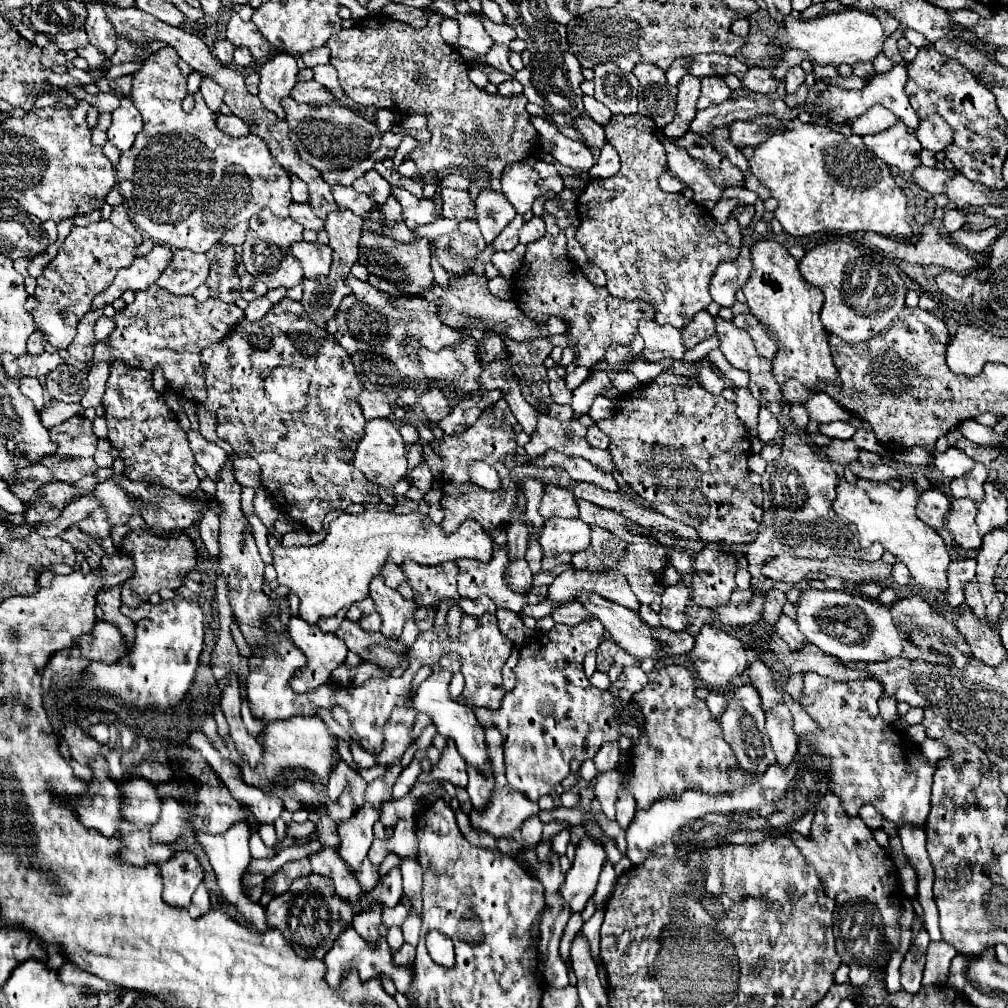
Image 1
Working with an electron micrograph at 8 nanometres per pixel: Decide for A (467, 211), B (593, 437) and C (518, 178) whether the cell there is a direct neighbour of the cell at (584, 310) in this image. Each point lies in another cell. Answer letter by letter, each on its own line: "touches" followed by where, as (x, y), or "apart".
A: apart
B: apart
C: touches (535, 200)

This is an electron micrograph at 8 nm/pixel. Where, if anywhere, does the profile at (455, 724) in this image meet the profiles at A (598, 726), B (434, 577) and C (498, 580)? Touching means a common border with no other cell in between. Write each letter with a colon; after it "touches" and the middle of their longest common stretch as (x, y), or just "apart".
A: touches (477, 719)
B: apart
C: apart

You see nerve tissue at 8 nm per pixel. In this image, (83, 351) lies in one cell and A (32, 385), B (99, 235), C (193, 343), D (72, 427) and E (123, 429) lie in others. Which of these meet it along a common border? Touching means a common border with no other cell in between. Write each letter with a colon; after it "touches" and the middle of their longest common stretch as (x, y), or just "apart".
A: apart
B: touches (76, 329)
C: touches (94, 350)
D: apart
E: apart

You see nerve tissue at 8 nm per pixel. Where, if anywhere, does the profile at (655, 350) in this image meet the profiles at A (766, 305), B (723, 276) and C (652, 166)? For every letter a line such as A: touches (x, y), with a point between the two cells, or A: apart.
A: apart
B: apart
C: touches (666, 324)

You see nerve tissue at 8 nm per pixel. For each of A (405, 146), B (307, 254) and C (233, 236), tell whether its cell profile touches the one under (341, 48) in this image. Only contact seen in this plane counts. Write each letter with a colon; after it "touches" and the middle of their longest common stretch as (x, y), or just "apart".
A: touches (411, 150)
B: apart
C: apart

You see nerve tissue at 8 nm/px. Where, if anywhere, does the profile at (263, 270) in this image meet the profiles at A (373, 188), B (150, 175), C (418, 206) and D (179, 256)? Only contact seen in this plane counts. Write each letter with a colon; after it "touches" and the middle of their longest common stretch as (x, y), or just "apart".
A: apart
B: touches (271, 211)
C: apart
D: apart

